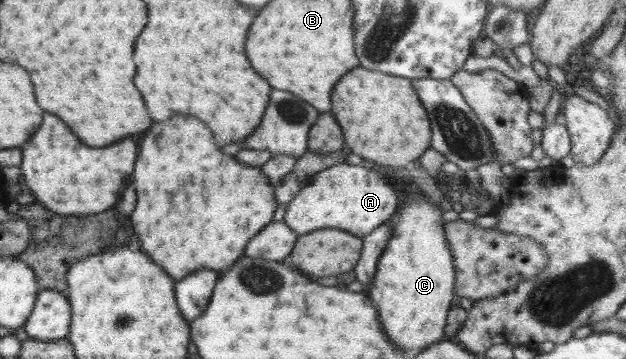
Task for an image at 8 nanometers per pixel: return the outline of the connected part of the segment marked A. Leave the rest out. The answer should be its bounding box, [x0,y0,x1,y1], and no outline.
[283,163,397,235]

